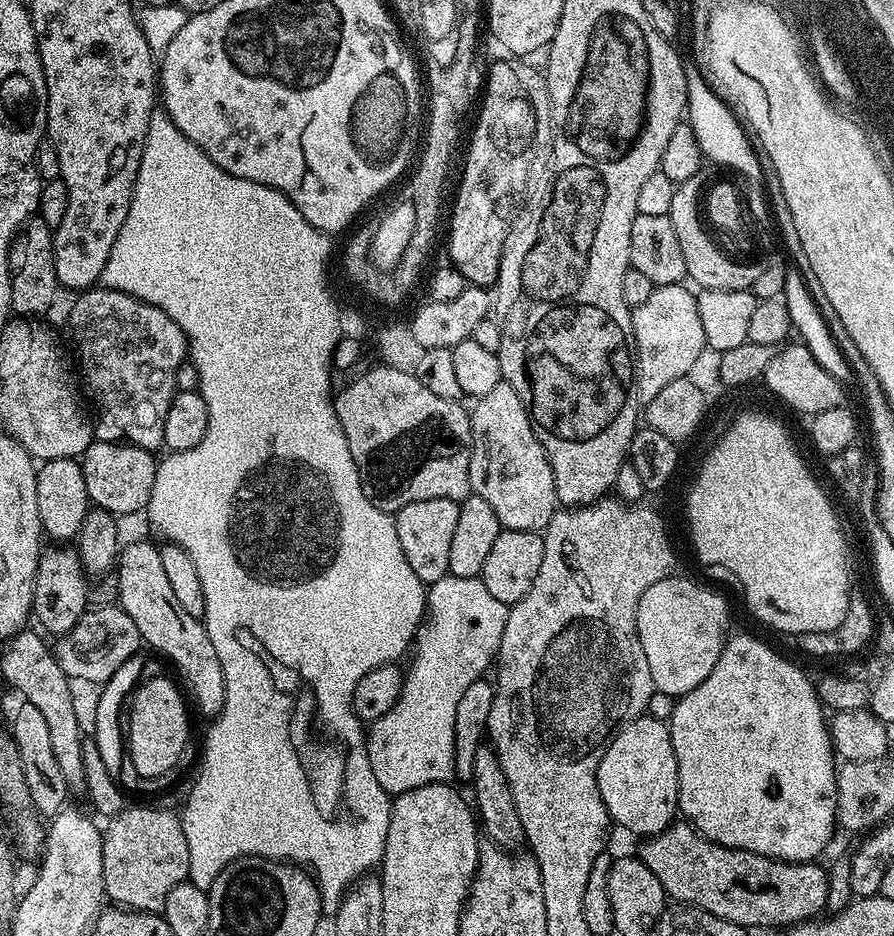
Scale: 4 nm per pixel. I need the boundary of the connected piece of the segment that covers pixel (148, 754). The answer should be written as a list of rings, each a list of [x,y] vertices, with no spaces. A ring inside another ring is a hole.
[[[164,676],[148,678],[132,692],[126,708],[126,757],[133,763],[138,776],[158,778],[158,774],[172,772],[184,756],[184,747],[188,744],[189,705],[175,679],[167,680]]]

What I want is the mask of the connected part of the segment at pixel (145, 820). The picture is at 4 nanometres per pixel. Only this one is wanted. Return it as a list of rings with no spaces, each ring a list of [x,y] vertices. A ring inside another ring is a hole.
[[[126,806],[116,816],[107,821],[108,829],[102,835],[102,878],[104,895],[113,905],[131,908],[133,912],[163,913],[166,894],[174,886],[188,880],[190,870],[190,846],[186,846],[186,834],[179,815],[167,812],[164,808],[132,808]]]

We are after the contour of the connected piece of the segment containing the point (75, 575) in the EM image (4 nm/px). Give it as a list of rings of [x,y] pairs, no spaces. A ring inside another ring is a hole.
[[[52,546],[52,549],[41,551],[38,570],[34,578],[34,598],[32,611],[34,620],[45,633],[53,632],[59,638],[67,634],[82,618],[90,607],[88,601],[89,577],[86,575],[80,554],[72,546]],[[48,631],[48,632],[47,632]]]

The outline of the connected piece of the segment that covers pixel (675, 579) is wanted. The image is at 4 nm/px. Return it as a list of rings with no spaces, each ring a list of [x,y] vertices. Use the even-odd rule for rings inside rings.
[[[673,574],[662,582],[654,582],[654,586],[642,594],[636,611],[636,633],[642,642],[642,654],[646,654],[646,662],[650,665],[653,689],[679,698],[694,690],[694,686],[698,686],[710,674],[710,670],[714,670],[714,662],[718,662],[724,641],[730,635],[728,604],[714,589]]]

